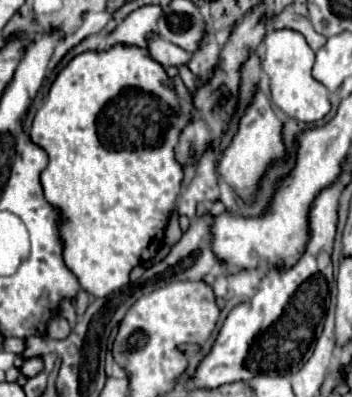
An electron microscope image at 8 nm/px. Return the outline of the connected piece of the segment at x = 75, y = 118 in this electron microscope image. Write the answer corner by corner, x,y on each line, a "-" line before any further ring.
111,47
107,51
85,51
81,55
77,55
75,59
71,59
67,63
67,67
57,75
57,79
53,81
49,95
43,103
43,107
37,111
35,119
33,119
33,127
31,127
31,141
35,145
39,145
47,157
49,157
49,165
43,169
41,173
41,185
43,185
43,193
45,199
61,209
61,241
65,245
63,249
63,259
65,265
73,271
73,275
77,277
79,285
95,295
95,297
107,297
109,293
113,293
115,289
123,287
129,283
129,273
135,265
141,265
145,261
151,261
157,251
161,249
161,241
163,241
163,229
167,227
167,221
171,217
173,205
181,193
181,185
183,185
183,165
177,161
175,157
175,147
179,143
179,137
185,129
185,123
189,121
187,115
181,113
173,113
167,105
161,111
161,91
163,89
173,89
173,81
167,75
165,67
161,63
157,63
147,49
139,49
139,47

